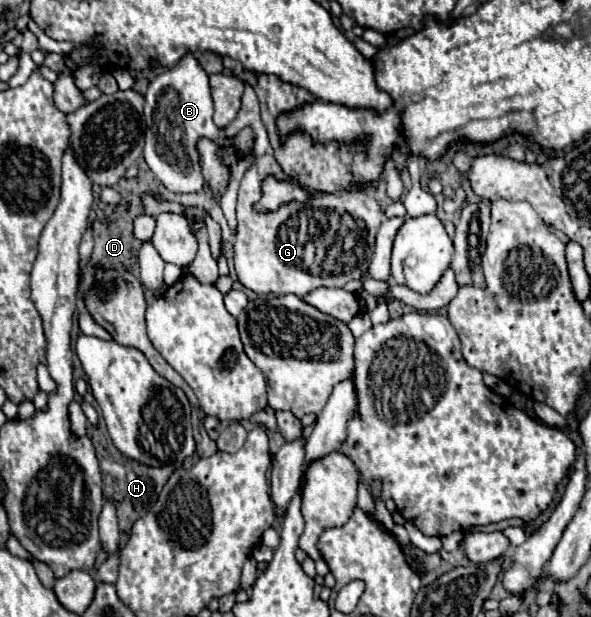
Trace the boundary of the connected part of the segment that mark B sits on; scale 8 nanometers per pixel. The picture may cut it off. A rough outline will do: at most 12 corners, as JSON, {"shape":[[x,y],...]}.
{"shape":[[193,53],[149,83],[145,161],[175,193],[205,191],[195,143],[219,139]]}

